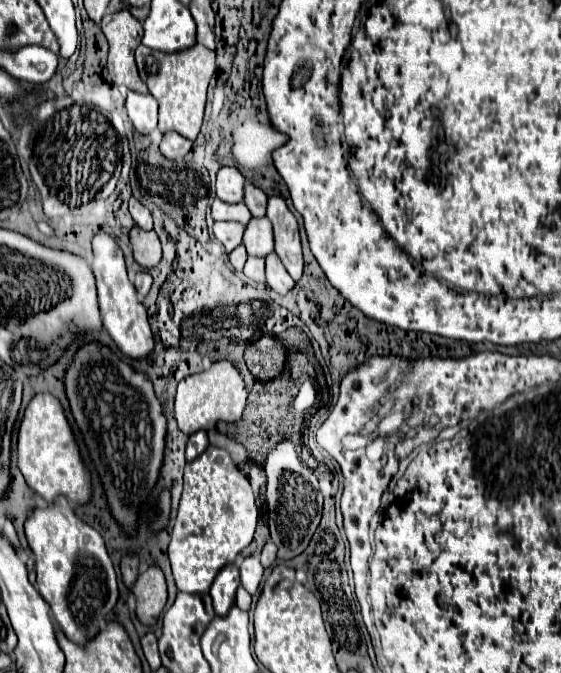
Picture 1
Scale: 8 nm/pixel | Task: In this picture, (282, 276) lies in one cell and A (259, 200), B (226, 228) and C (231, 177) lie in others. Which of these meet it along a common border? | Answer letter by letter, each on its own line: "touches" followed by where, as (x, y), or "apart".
A: apart
B: apart
C: apart

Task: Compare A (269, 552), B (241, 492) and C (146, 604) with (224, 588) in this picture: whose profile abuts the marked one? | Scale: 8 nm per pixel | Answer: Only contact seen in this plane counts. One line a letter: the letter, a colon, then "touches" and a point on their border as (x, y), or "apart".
A: apart
B: touches (218, 572)
C: apart

